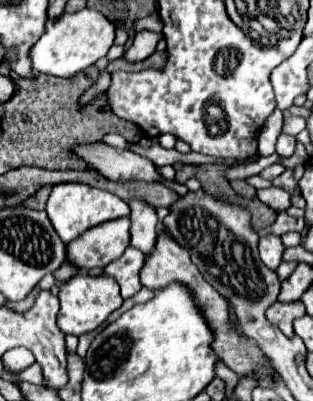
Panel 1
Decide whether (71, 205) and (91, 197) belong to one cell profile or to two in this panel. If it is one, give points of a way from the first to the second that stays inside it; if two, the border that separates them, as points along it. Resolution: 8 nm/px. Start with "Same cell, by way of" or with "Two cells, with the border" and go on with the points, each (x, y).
Same cell, by way of (72, 206)

